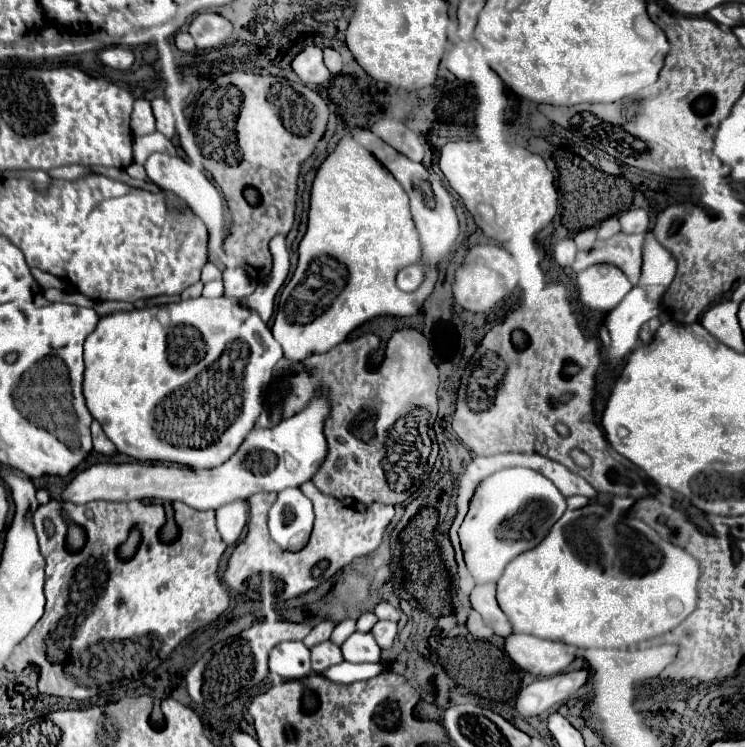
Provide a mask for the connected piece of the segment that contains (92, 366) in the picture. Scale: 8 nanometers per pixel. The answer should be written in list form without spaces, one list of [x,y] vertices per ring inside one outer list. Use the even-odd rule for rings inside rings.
[[[235,267],[235,269],[225,269],[223,271],[223,283],[225,283],[225,293],[217,299],[197,297],[197,299],[187,299],[187,301],[163,305],[163,307],[147,307],[147,309],[135,309],[135,311],[129,311],[129,313],[105,315],[105,317],[99,319],[95,331],[85,339],[85,353],[83,353],[83,359],[85,359],[85,373],[83,373],[85,403],[87,403],[87,409],[89,409],[91,417],[95,421],[99,421],[105,435],[115,443],[115,447],[121,453],[125,453],[129,457],[135,457],[139,461],[169,461],[169,463],[189,465],[193,469],[209,469],[209,467],[217,467],[219,463],[225,463],[239,449],[239,445],[243,443],[247,433],[253,429],[257,417],[261,415],[263,389],[271,381],[273,367],[283,357],[283,351],[281,351],[281,345],[273,339],[271,329],[261,321],[261,317],[255,311],[237,303],[239,295],[249,295],[249,293],[255,291],[258,281],[249,279],[249,276],[241,267]],[[191,383],[193,383],[193,391],[179,393],[185,385],[191,385]]]

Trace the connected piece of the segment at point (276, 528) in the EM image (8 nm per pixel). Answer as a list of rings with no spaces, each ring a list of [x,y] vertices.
[[[289,487],[271,505],[267,525],[275,543],[287,551],[299,551],[307,545],[313,529],[313,505],[301,489]]]

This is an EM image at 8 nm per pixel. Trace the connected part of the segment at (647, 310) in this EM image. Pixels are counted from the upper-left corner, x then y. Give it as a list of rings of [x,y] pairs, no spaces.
[[[651,231],[645,233],[645,243],[643,243],[643,267],[641,267],[641,279],[639,283],[629,291],[629,295],[619,303],[619,307],[615,307],[605,323],[607,323],[607,329],[611,333],[611,345],[607,347],[607,353],[609,353],[609,361],[615,361],[615,363],[621,363],[631,351],[633,347],[637,345],[637,335],[639,335],[639,329],[645,321],[657,317],[661,313],[661,297],[663,293],[667,291],[667,287],[671,285],[675,277],[675,259],[673,255],[655,239],[655,235]]]

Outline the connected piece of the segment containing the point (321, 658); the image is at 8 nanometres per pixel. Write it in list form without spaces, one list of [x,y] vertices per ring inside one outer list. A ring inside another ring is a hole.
[[[331,641],[319,643],[311,649],[311,667],[315,673],[323,673],[327,667],[337,665],[341,661],[343,661],[341,649],[339,649],[339,645],[335,645]]]

